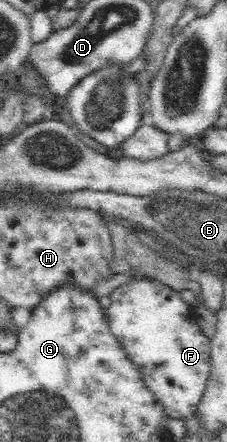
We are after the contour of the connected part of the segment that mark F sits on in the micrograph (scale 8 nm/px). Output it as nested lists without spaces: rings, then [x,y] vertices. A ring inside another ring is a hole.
[[[136,280],[136,283],[130,283],[129,281],[115,289],[111,295],[112,304],[107,310],[108,320],[110,320],[110,327],[112,333],[117,335],[118,340],[124,344],[126,352],[130,355],[130,360],[136,364],[136,367],[142,372],[144,381],[149,387],[154,397],[165,405],[166,414],[172,419],[186,420],[190,418],[194,411],[198,411],[200,402],[204,397],[206,391],[207,381],[210,379],[211,374],[211,340],[200,330],[198,325],[198,316],[194,311],[190,310],[190,307],[179,296],[179,293],[173,291],[170,287],[163,285],[159,280]]]

